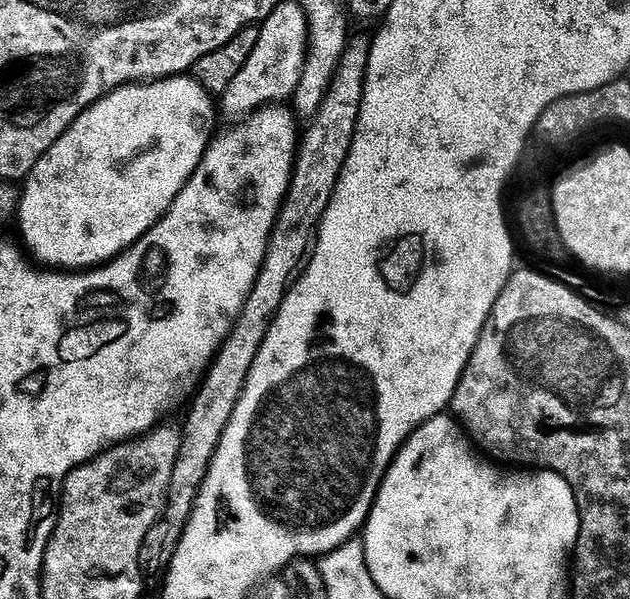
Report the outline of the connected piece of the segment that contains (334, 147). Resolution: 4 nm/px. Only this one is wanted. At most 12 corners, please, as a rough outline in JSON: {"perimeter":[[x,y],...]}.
{"perimeter":[[372,46],[304,126],[255,287],[204,370],[141,559],[172,561],[351,151]]}

